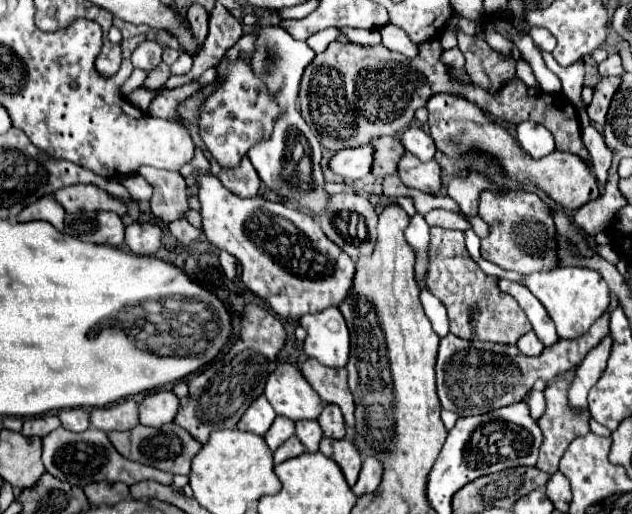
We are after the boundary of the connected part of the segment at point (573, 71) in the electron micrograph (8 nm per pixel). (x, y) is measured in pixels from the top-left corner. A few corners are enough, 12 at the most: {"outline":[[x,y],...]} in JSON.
{"outline":[[541,51],[548,68],[560,78],[562,92],[582,110],[583,61],[564,68],[552,53]]}

